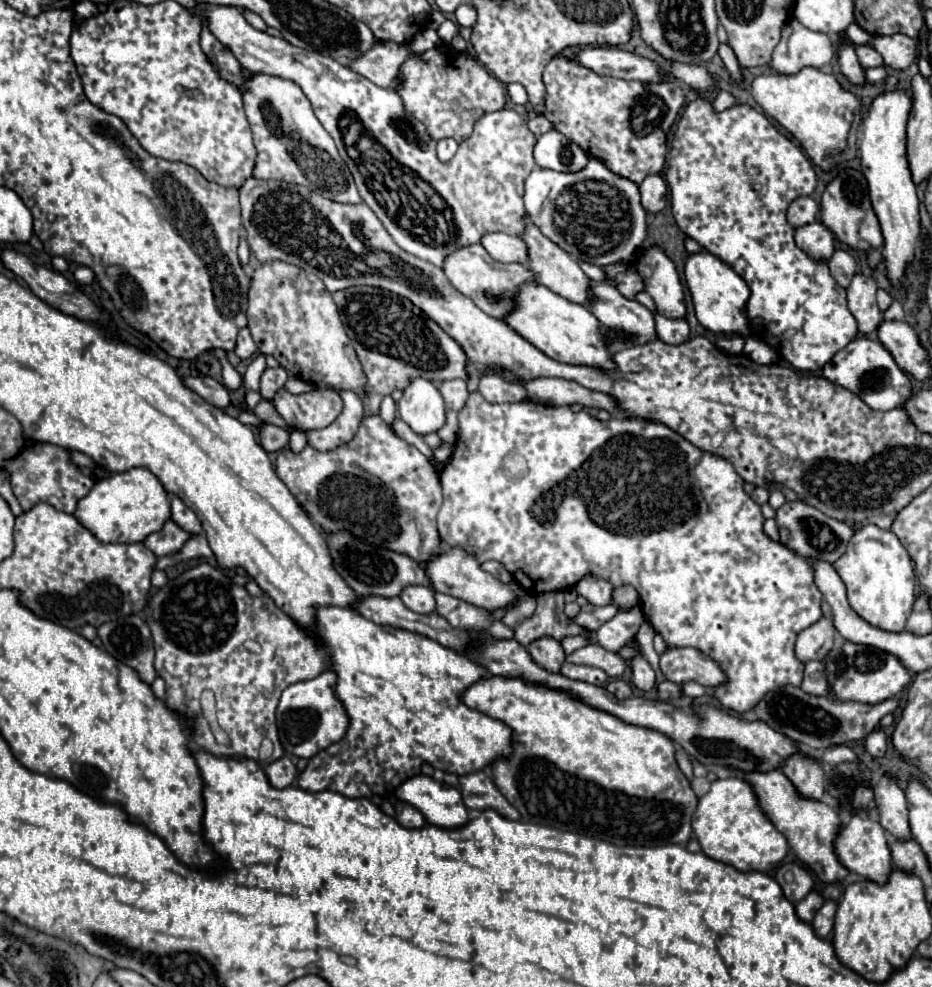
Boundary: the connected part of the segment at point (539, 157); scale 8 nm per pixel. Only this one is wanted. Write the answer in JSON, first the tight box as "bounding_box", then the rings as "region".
{"bounding_box":[534,130,588,172],"region":[[[550,130],[538,138],[534,148],[534,160],[540,168],[578,172],[586,166],[588,156],[570,138],[566,138],[558,130]]]}

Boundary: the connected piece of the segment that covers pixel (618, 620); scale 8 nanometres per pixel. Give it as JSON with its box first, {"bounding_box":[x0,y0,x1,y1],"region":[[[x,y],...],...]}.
{"bounding_box":[596,606,644,652],"region":[[[638,606],[624,608],[604,626],[600,626],[600,630],[596,632],[596,642],[610,652],[618,652],[636,638],[636,632],[642,626],[642,622],[644,616],[640,614]]]}

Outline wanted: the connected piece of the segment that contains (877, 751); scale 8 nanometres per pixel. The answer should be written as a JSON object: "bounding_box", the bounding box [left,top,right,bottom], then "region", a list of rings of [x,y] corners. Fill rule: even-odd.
{"bounding_box":[862,728,888,756],"region":[[[876,728],[868,736],[864,736],[862,744],[864,744],[864,748],[866,748],[868,754],[872,754],[872,756],[884,756],[886,754],[886,746],[888,746],[888,738],[886,738],[886,734],[884,734],[882,728]]]}

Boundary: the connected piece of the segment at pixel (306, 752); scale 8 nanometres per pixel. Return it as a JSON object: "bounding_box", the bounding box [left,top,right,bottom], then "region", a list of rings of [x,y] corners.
{"bounding_box":[276,670,350,758],"region":[[[326,670],[312,680],[290,684],[282,692],[282,698],[276,710],[276,720],[278,720],[280,742],[284,744],[286,754],[294,754],[298,758],[312,758],[320,750],[344,738],[350,726],[350,718],[346,714],[344,704],[336,696],[336,672]]]}

